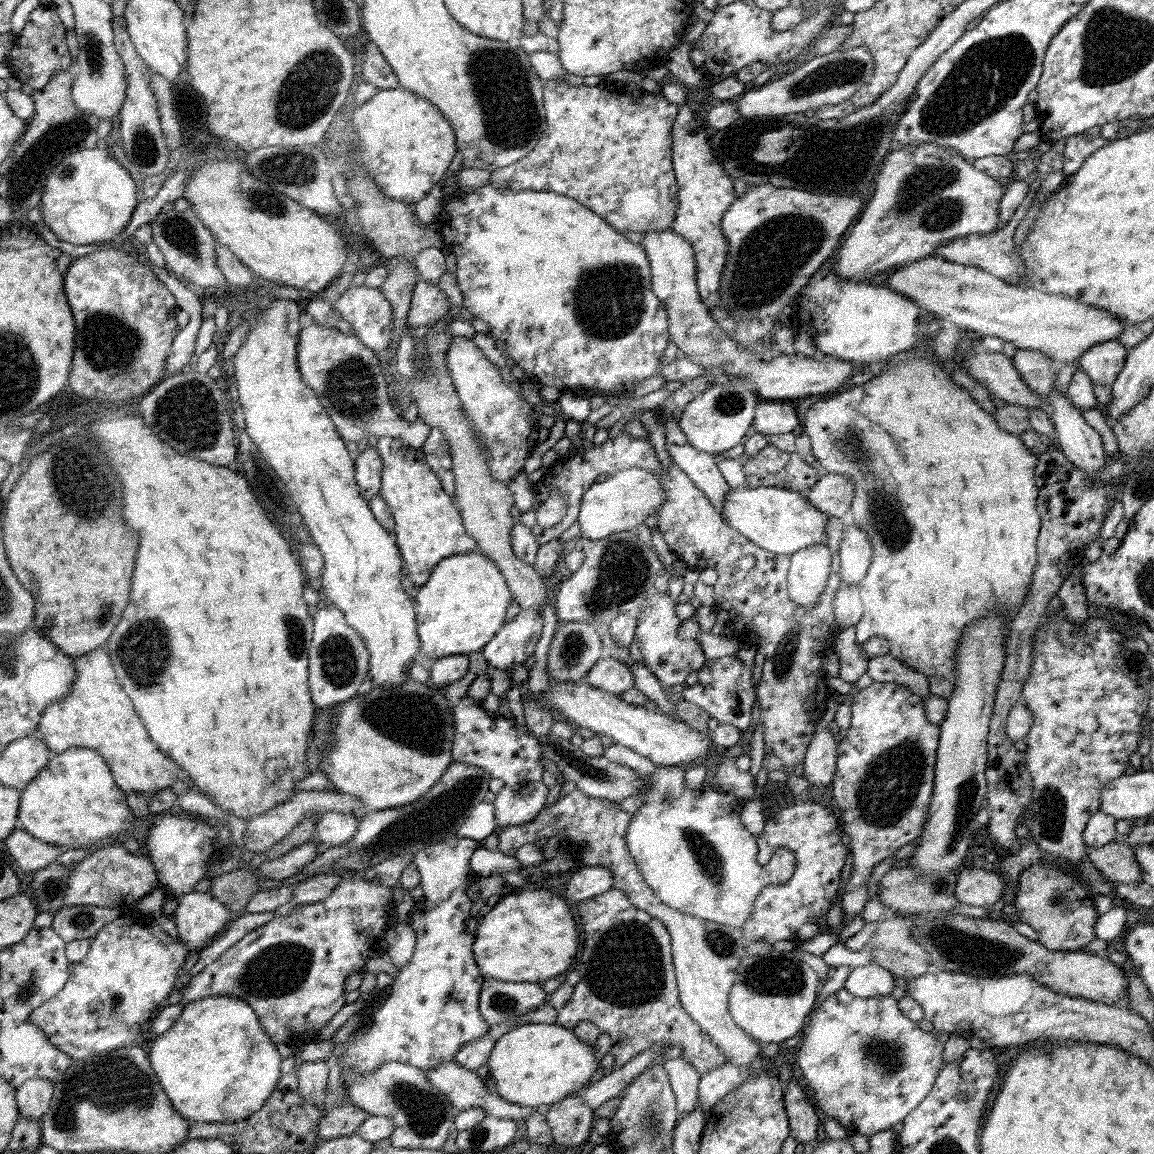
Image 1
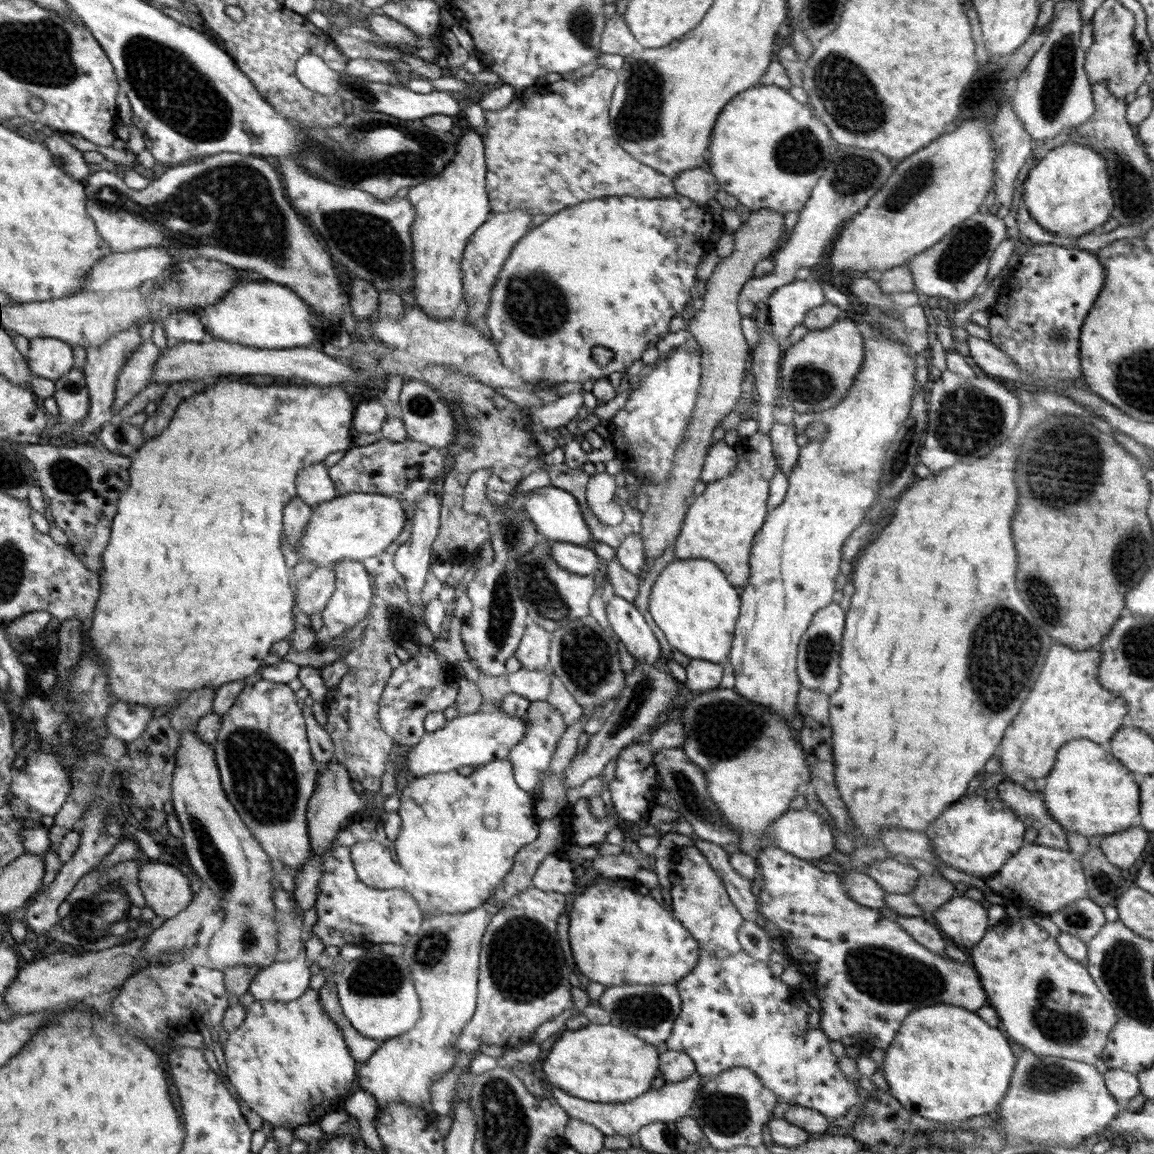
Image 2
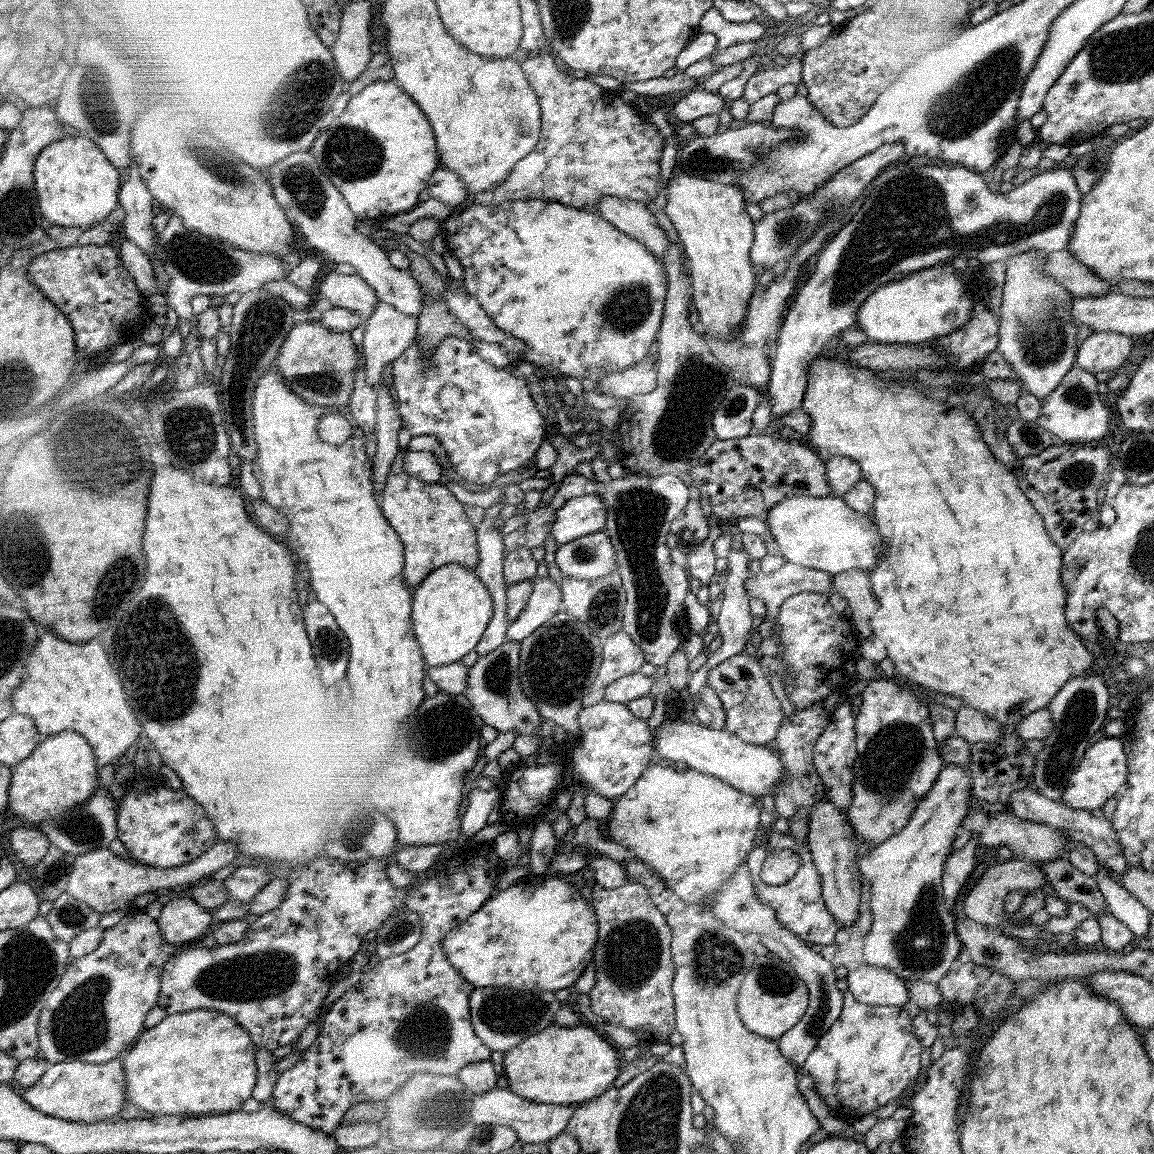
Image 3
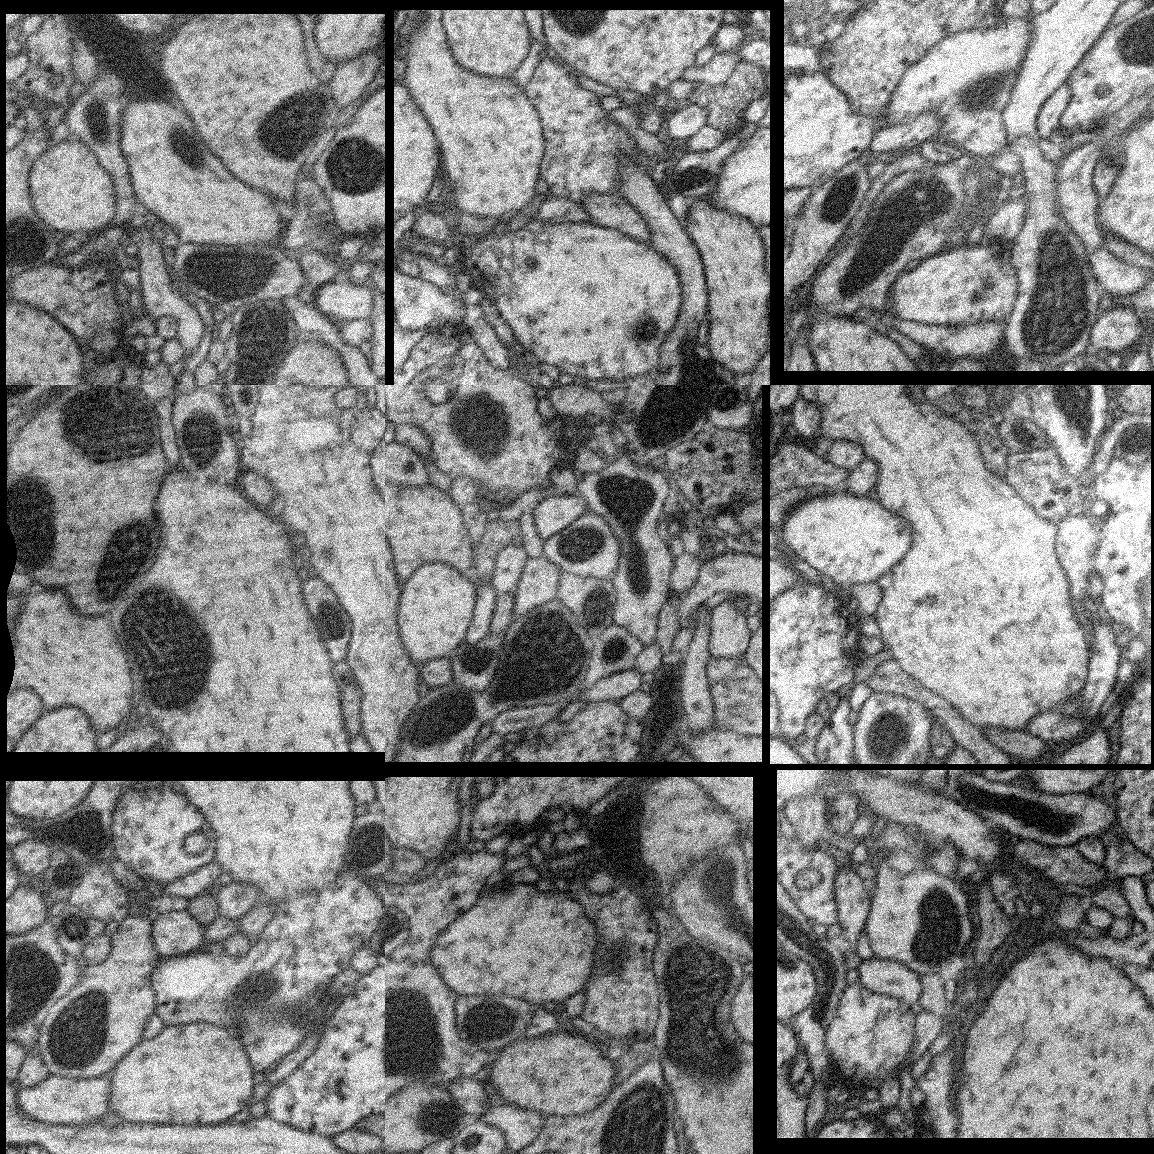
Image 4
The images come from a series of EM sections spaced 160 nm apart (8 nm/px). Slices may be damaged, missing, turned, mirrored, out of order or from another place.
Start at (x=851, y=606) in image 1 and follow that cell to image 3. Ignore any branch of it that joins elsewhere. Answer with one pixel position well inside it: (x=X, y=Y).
(x=775, y=588)

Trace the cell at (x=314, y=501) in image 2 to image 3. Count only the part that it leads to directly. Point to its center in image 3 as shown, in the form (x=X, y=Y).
(x=843, y=473)

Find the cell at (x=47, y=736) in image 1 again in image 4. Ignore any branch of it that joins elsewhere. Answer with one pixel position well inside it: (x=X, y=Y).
(x=71, y=659)

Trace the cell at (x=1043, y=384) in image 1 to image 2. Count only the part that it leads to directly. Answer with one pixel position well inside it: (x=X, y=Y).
(x=134, y=377)

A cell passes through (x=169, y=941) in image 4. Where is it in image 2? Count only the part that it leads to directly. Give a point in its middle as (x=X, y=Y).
(x=964, y=920)

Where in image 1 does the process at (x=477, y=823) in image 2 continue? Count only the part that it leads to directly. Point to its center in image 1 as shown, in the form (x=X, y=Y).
(x=690, y=845)

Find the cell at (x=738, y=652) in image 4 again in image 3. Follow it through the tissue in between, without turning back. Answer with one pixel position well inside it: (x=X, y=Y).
(x=735, y=621)

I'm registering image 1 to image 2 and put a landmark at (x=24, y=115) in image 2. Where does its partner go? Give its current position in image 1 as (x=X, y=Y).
(x=1129, y=115)

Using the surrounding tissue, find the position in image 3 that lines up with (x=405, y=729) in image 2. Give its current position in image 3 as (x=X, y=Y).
(x=748, y=729)

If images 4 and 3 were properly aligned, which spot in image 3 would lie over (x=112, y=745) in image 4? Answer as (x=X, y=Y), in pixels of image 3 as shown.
(x=106, y=763)

